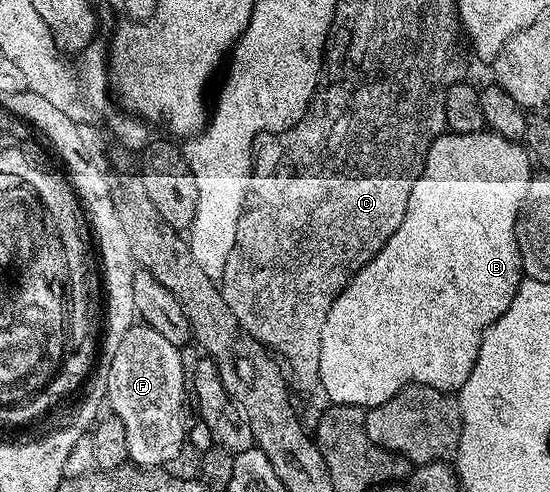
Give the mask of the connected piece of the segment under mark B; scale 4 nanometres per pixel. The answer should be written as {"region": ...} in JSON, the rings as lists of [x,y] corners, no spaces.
{"region":[[[488,129],[462,135],[442,133],[434,141],[427,153],[423,173],[419,181],[415,181],[415,189],[411,189],[411,201],[407,205],[403,225],[395,229],[393,236],[375,253],[371,261],[363,265],[363,269],[354,273],[352,281],[343,288],[339,297],[331,305],[331,313],[327,313],[327,325],[323,325],[323,345],[319,349],[319,373],[321,374],[319,387],[320,390],[325,390],[330,404],[342,403],[368,409],[395,397],[395,393],[410,385],[434,387],[450,393],[460,391],[463,381],[471,377],[471,369],[479,357],[485,330],[495,321],[499,321],[503,313],[507,313],[507,305],[511,305],[521,284],[523,272],[517,244],[517,214],[523,205],[523,197],[527,197],[527,185],[534,174],[529,152],[520,142],[496,135]]]}

